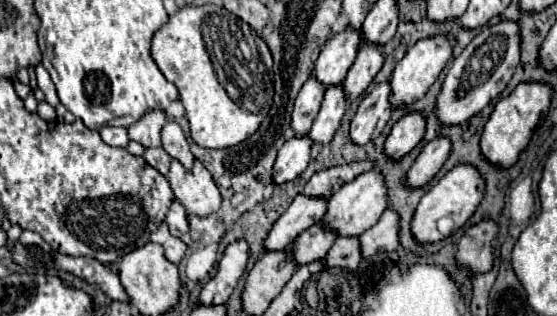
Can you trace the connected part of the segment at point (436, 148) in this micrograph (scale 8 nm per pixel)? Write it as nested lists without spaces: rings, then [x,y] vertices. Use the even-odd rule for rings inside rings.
[[[436,138],[428,142],[418,154],[416,162],[408,168],[406,178],[404,178],[404,188],[416,190],[416,188],[426,186],[434,178],[434,174],[442,168],[448,154],[450,154],[448,138]]]

